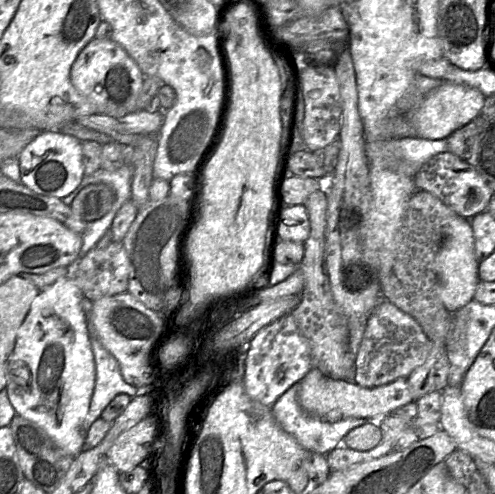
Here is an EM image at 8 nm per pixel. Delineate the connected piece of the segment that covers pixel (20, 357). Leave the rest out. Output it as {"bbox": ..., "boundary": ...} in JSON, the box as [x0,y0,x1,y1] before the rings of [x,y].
{"bbox":[6,276,96,457],"boundary":[[[66,276],[40,290],[18,331],[7,365],[6,390],[17,415],[37,424],[59,450],[72,457],[85,448],[84,422],[96,379],[83,298],[76,280]]]}

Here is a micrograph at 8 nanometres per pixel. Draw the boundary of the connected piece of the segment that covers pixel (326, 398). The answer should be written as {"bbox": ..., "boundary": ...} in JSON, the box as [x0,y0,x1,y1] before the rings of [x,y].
{"bbox":[298,370,414,422],"boundary":[[[311,370],[298,382],[298,401],[309,414],[328,422],[345,418],[362,418],[369,421],[394,413],[398,408],[414,401],[408,377],[401,377],[385,385],[365,388],[354,381],[336,380],[324,375],[320,370]]]}

